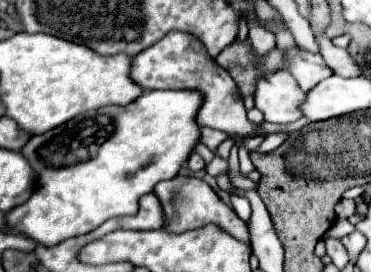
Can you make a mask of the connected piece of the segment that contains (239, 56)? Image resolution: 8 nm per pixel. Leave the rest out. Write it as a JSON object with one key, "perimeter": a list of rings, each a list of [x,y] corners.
{"perimeter":[[[249,39],[245,41],[235,41],[227,49],[223,49],[215,61],[233,77],[237,83],[241,97],[245,101],[245,109],[255,107],[255,83],[261,73],[271,73],[279,69],[287,69],[283,63],[283,53],[279,47],[271,49],[267,55],[255,55],[251,51]]]}

